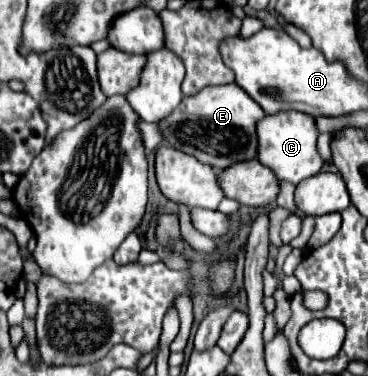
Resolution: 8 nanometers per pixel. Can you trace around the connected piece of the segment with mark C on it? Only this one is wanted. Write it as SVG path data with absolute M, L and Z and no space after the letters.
M277 112L277 116L265 116L261 124L257 124L259 136L259 156L257 160L273 172L277 172L279 180L287 180L291 184L299 184L305 178L311 178L321 172L325 160L317 152L319 130L315 118L301 112Z

